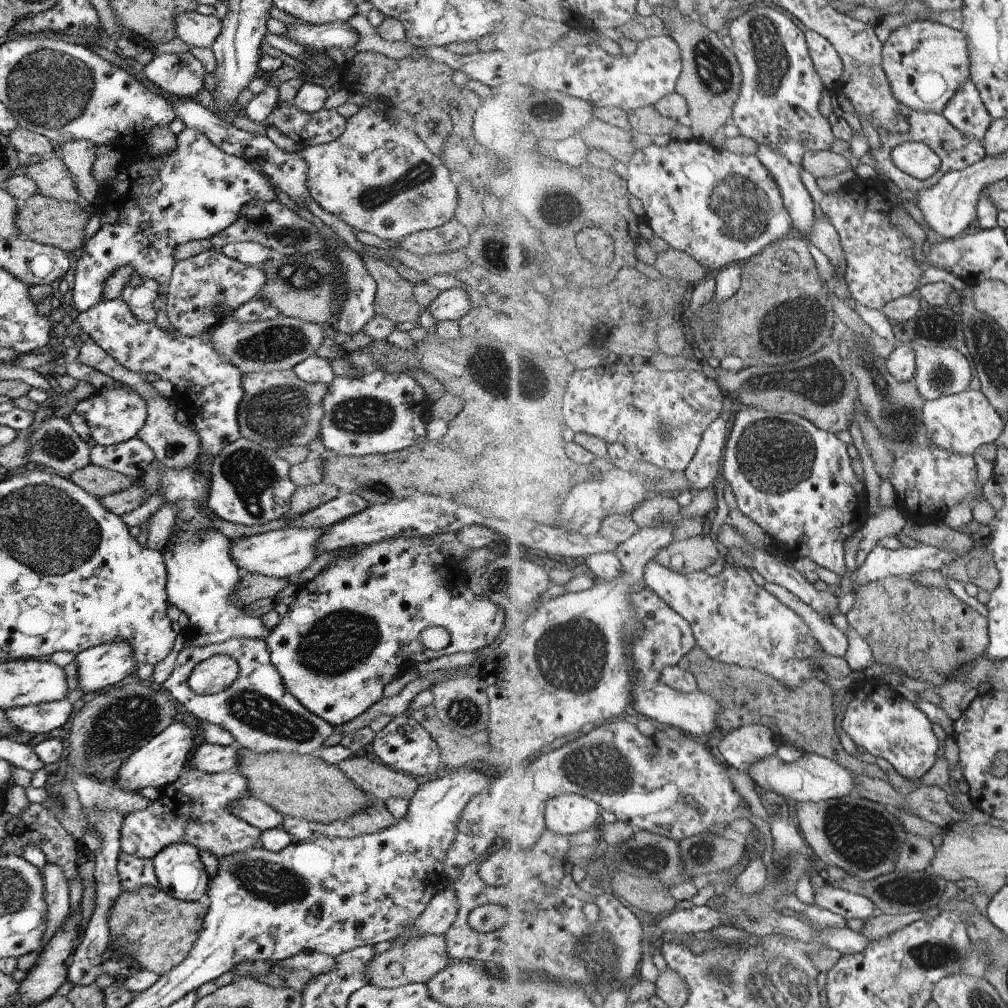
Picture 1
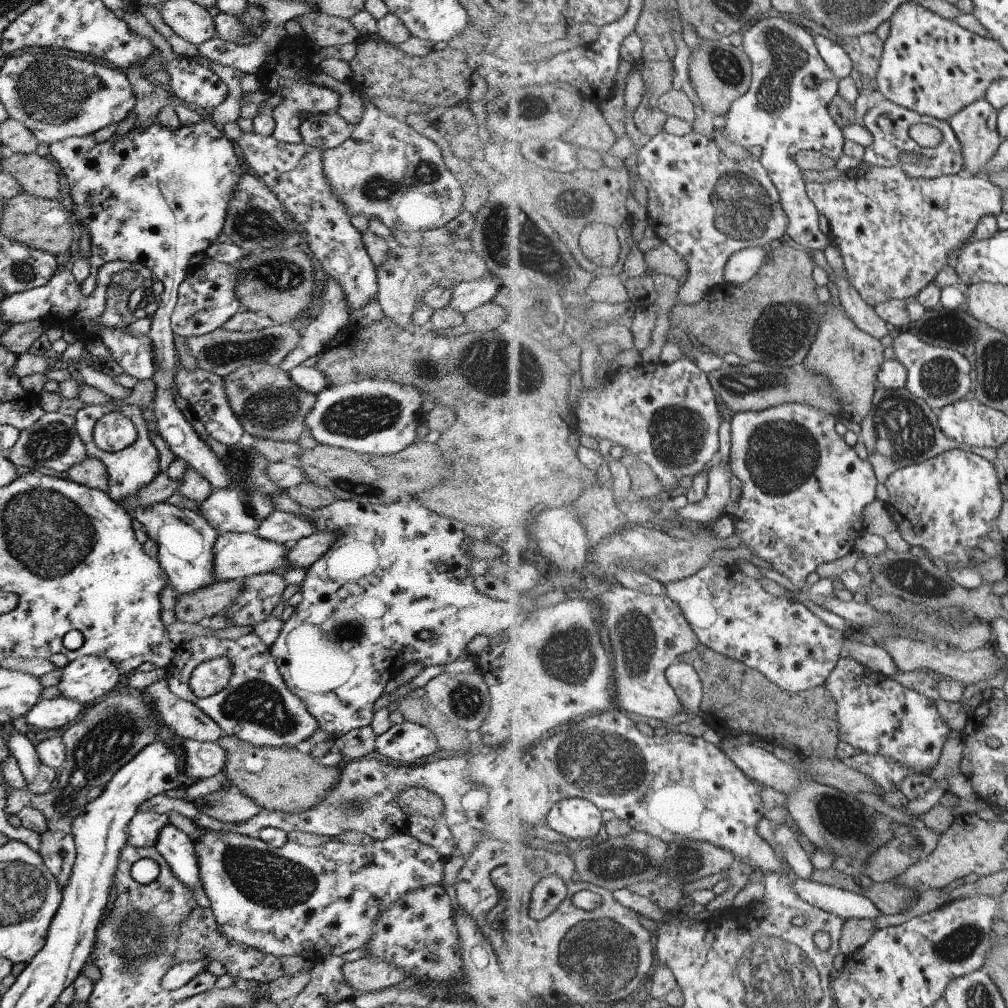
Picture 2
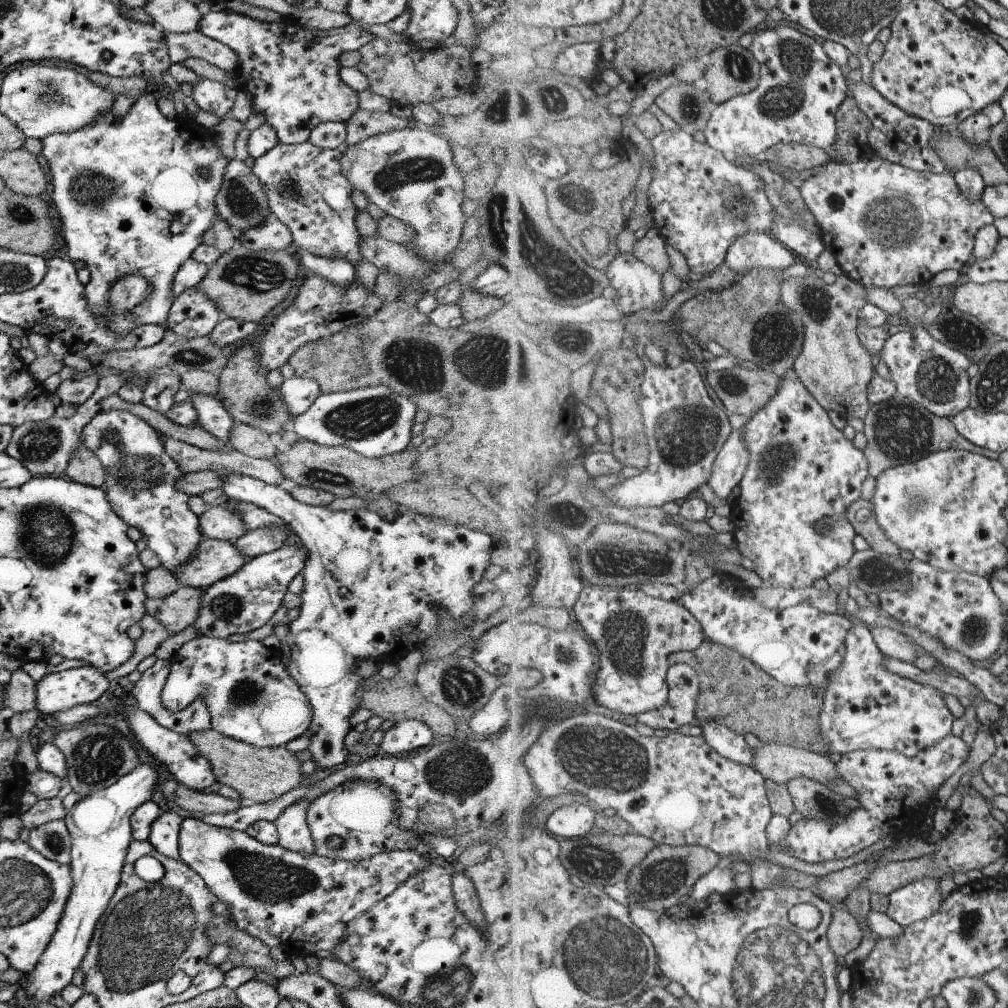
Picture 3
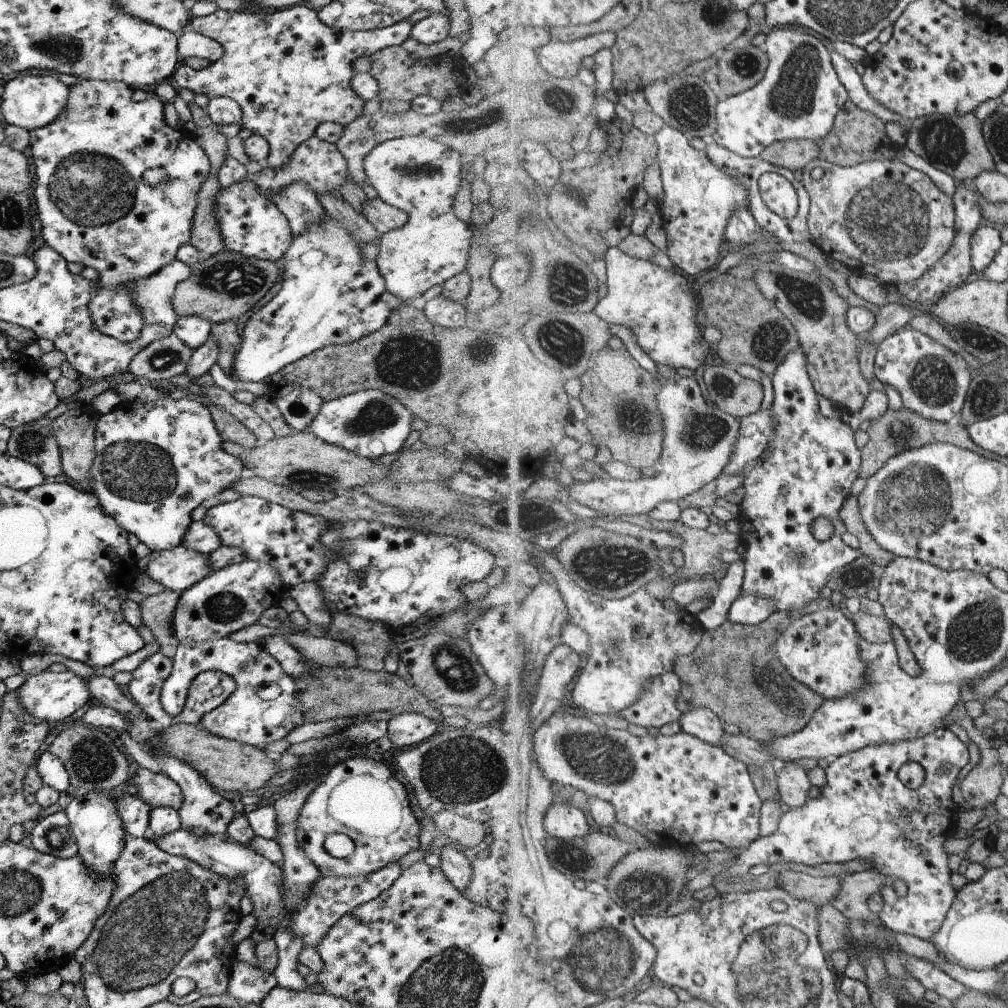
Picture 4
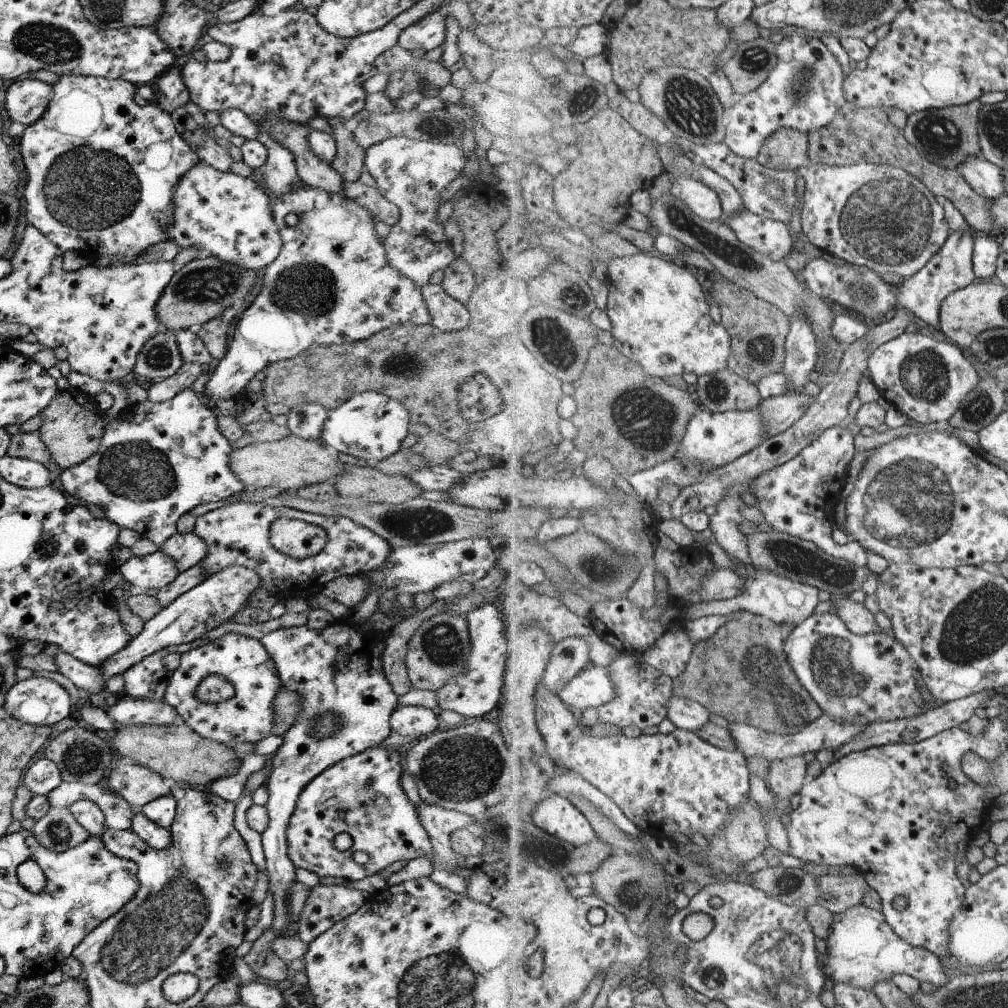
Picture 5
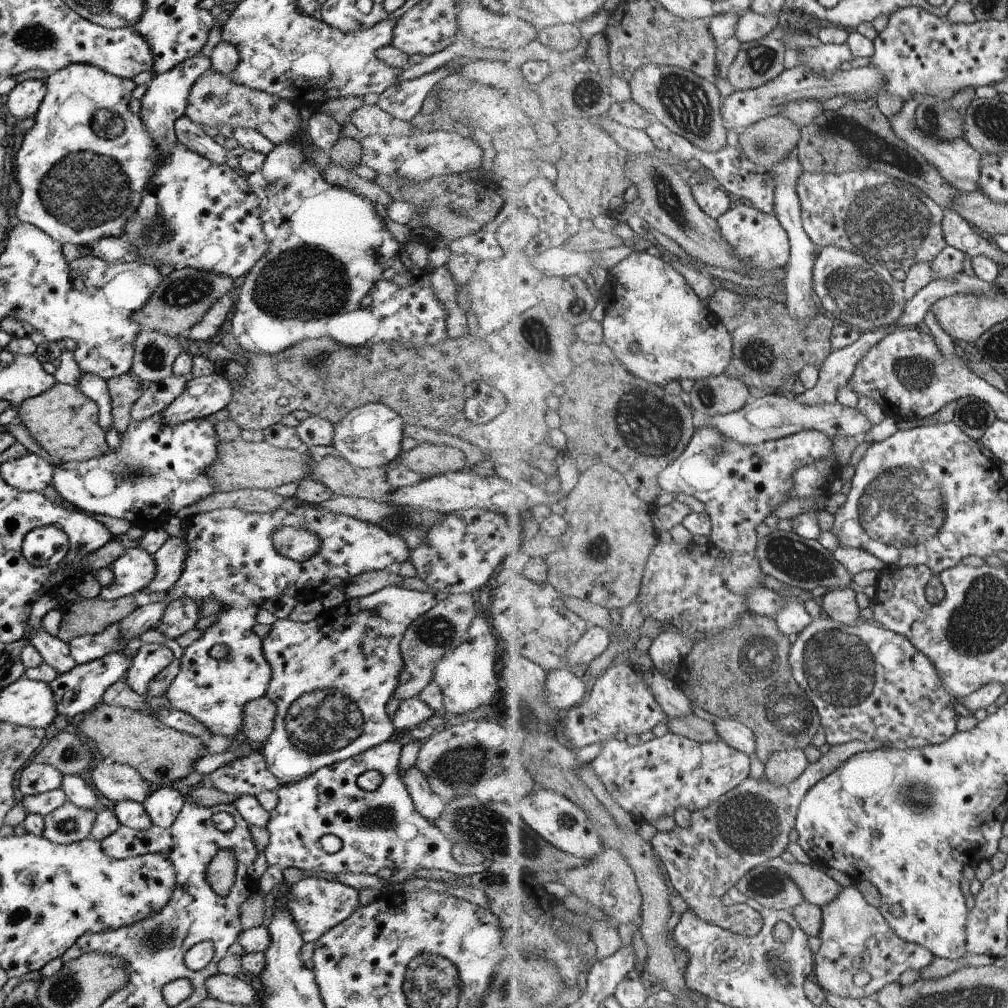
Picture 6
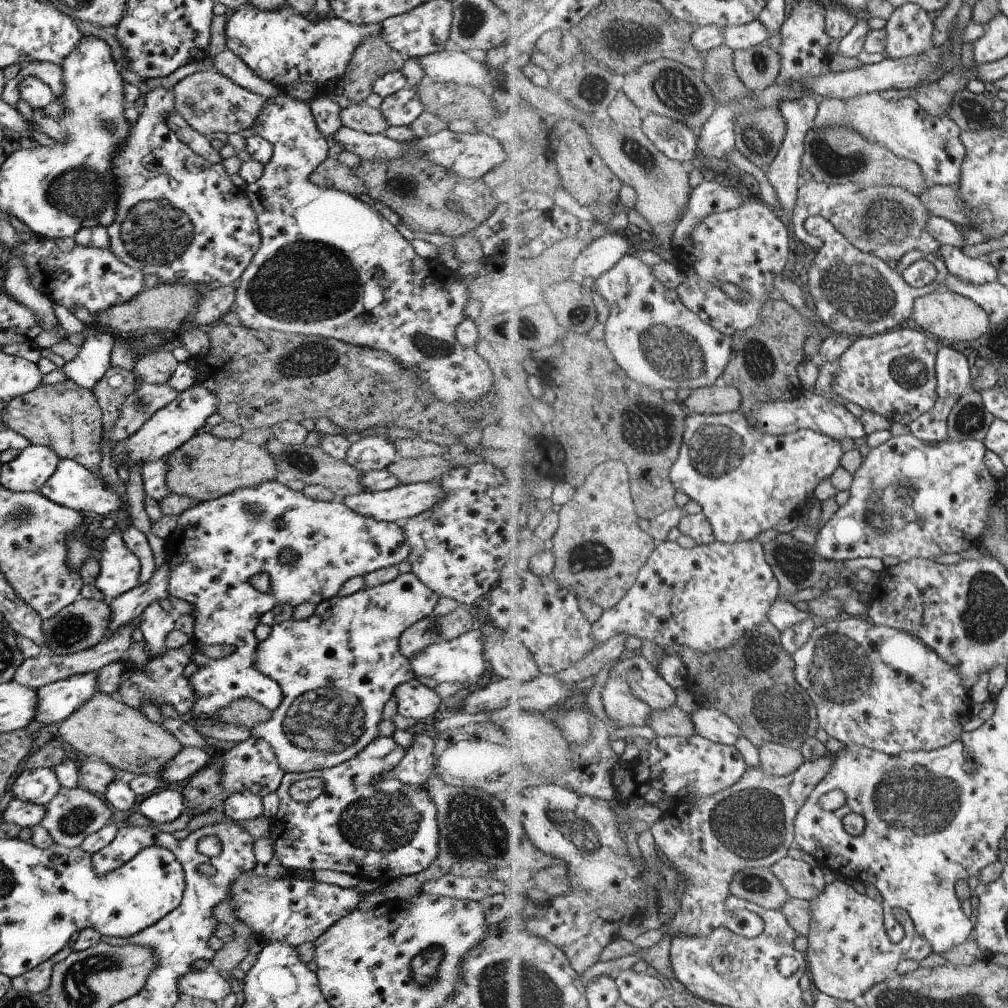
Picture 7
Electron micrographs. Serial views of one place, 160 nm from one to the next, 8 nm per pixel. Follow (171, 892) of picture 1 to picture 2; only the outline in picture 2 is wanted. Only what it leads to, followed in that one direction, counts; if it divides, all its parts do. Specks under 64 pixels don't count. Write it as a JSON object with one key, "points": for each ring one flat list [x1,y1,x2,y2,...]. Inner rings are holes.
{"points":[[167,823,160,828,154,847,165,859,177,880,192,892,197,906,209,907,210,902,199,880,196,856,189,837,171,823]]}

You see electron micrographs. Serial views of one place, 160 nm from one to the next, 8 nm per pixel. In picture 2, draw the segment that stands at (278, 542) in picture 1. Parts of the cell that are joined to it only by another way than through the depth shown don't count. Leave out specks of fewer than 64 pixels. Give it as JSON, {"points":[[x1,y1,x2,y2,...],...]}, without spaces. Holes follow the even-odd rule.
{"points":[[223,533,214,540,213,551,213,578,215,581,244,580,248,576,262,572,273,571,279,573,286,584,299,586,304,579,305,569,293,569,287,562,285,553,287,545,266,541,252,533]]}

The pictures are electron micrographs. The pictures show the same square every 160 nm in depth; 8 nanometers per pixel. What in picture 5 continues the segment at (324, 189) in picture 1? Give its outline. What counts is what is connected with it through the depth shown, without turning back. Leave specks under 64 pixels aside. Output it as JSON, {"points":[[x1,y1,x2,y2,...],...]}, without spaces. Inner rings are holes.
{"points":[[407,136,389,137,376,142,364,150,364,170,375,180,379,194,394,204,400,212,399,222,389,231,389,236,383,240,388,265,400,275,411,279,419,288,429,282,431,273,437,269,443,270,455,257,453,251,447,247,447,239,443,235,443,228,435,223,433,216,439,207,439,195,448,184,460,174,466,163,465,153,455,143,445,143,442,140,410,139]]}

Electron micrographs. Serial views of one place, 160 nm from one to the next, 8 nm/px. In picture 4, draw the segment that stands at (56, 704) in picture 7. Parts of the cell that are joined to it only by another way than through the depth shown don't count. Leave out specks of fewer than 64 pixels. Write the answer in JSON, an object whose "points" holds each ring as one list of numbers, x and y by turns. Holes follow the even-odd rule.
{"points":[[247,559,210,572,179,593,170,622,174,639,179,643,212,641,255,624,263,610,280,602,285,589,268,564]]}

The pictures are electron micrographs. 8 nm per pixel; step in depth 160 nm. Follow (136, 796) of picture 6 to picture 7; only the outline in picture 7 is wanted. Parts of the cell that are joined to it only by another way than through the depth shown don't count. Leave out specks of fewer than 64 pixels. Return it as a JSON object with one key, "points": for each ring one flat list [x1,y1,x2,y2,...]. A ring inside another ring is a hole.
{"points":[[88,758,76,769,76,786,89,792,103,794,107,784,114,781,115,774,108,764,99,759]]}

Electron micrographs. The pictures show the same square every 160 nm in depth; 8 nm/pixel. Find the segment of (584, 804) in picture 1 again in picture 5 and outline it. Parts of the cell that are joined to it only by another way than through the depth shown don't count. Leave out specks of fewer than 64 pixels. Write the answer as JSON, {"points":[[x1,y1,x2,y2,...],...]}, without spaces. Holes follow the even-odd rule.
{"points":[[553,793,531,810,530,821,550,835,575,846,583,846,597,839,586,811,575,808,563,793]]}

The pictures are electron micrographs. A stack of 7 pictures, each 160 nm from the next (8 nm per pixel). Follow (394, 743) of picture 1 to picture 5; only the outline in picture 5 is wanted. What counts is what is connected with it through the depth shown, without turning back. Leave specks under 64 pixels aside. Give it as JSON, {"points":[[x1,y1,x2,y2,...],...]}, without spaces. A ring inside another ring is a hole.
{"points":[[399,705,388,718,391,732,423,738,437,728,436,711,415,705]]}

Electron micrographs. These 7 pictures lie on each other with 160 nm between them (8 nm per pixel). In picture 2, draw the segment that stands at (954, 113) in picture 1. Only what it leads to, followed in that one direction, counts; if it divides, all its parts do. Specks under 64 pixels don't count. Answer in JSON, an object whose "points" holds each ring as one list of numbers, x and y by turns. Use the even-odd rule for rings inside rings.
{"points":[[985,98,965,107,949,121,962,146,964,168,972,176,982,176,988,163,1000,148,1002,141,998,130,998,119,999,111]]}

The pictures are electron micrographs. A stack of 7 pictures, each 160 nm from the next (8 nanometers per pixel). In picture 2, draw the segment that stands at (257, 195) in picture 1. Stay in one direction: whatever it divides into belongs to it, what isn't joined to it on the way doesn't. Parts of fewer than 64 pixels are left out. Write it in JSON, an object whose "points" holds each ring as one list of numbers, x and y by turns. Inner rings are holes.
{"points":[[205,119,199,121,198,123,192,124,191,126,180,125,177,129,173,130,165,125,158,125,155,121,148,124,145,128,133,127,127,133,109,137,103,142,96,142,93,139,93,135,87,135,84,137,71,137,59,142,54,142,48,145,49,154,55,160,55,165,59,169,61,176,65,176,65,182,67,182,67,188,69,188,69,196,72,202,71,214,75,218,80,227,83,226,83,230,87,232,90,240,90,252,89,256,89,275,81,281,80,291,87,296,92,293,98,282,99,268,109,261,127,261,128,263,139,263,144,267,147,267,151,276,149,279,151,282,156,283,157,300,153,303,143,303,142,307,146,316,151,319,150,321,150,346,152,347,152,363,154,368,154,373,150,378,155,384,154,396,152,403,149,408,153,411,153,416,155,416,156,422,156,432,163,439,163,442,167,444,167,448,174,454,175,458,184,460,187,466,191,467,202,479,208,480,208,483,212,486,213,490,224,489,232,484,232,478,228,475,227,469,223,466,223,463,212,453,212,450,198,437,198,434,193,430,193,427,185,421,185,418,181,414,181,411,175,406,173,401,174,386,174,376,177,372,179,358,177,358,175,349,173,348,173,333,170,327,170,314,172,313,173,307,176,303,176,296,178,291,178,286,181,281,185,278,186,272,189,269,189,259,193,255,203,252,209,244,216,240,219,231,222,230,225,222,225,213,227,208,228,200,230,196,235,196,236,187,235,183,238,181,240,174,243,173,243,168,241,167,241,162,237,157,238,152,233,146,233,142,229,141,220,127,213,125,206,121]]}

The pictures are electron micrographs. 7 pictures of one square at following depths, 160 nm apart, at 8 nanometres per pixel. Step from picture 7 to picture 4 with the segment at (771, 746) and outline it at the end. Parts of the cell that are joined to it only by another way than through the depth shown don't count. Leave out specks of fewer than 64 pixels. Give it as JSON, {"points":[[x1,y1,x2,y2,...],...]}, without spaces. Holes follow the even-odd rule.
{"points":[[795,762,787,766,777,767,778,794,781,802,791,809,801,808,815,796,815,788,807,776,807,770]]}

